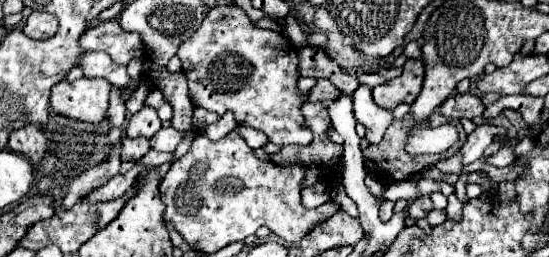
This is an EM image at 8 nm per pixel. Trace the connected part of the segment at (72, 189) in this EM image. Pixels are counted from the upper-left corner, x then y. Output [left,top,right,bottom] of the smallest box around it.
[63,144,121,208]

